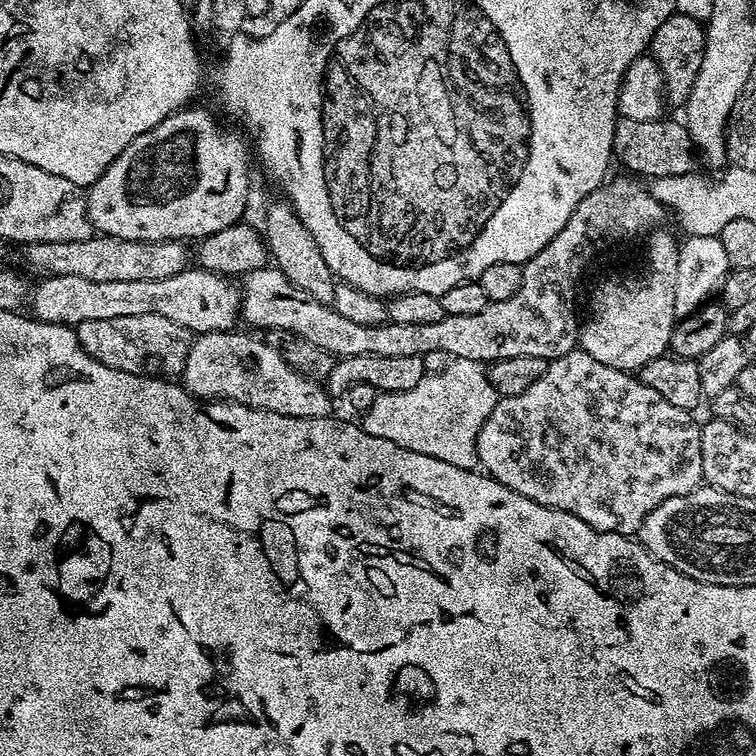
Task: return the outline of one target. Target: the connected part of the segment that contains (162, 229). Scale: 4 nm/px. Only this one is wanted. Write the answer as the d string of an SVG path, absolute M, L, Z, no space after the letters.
M188 106L179 112L173 112L171 116L167 116L167 118L162 121L158 126L154 126L149 130L146 134L142 134L141 136L135 136L134 139L130 142L130 146L126 146L126 150L122 150L122 154L118 154L115 158L112 159L112 163L109 164L108 168L104 171L97 180L91 184L91 186L87 189L86 199L88 202L88 217L90 218L90 222L92 223L93 229L99 235L102 236L113 236L114 238L126 238L127 240L133 240L134 242L158 242L159 240L178 240L181 242L196 242L201 238L209 236L210 234L218 234L218 230L226 230L232 224L241 223L242 217L240 216L244 212L244 207L248 204L248 152L250 156L250 148L249 145L244 142L240 138L236 138L235 134L232 132L227 132L226 129L223 128L222 125L219 124L218 121L215 120L214 117L211 116L210 113L207 112L204 108L196 108L197 106Z

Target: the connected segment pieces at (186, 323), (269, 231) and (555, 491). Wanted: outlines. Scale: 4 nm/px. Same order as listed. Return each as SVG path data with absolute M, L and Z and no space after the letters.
M189 266L184 271L174 274L174 278L157 278L155 282L89 282L86 278L78 278L77 276L49 276L39 281L40 285L37 288L33 287L30 292L30 304L32 300L31 315L42 322L50 322L51 324L66 324L75 326L82 322L95 322L97 318L130 318L130 314L162 314L162 318L170 318L170 322L178 322L178 326L182 326L193 334L201 332L226 332L237 327L238 321L241 319L240 302L242 292L239 287L236 288L231 279L226 276L220 276L216 272L211 272L199 266Z
M280 200L274 201L264 212L262 235L268 246L271 263L280 268L282 274L286 274L286 278L290 278L294 286L298 286L298 290L310 294L310 298L318 302L331 304L338 281L330 266L326 266L326 258L322 258L322 250L318 250L310 230L306 230L292 205Z
M573 350L562 354L557 360L549 363L546 374L534 382L534 386L526 386L522 394L513 396L501 396L496 401L494 410L490 410L490 418L478 430L478 442L476 443L476 458L479 467L487 475L494 477L502 486L530 498L547 508L566 510L566 514L574 514L574 518L582 518L586 526L590 526L599 532L613 532L623 536L632 536L639 533L644 519L662 502L666 502L675 496L685 496L698 487L701 487L704 475L702 474L702 446L700 445L701 425L692 421L693 413L686 408L674 406L674 402L666 402L658 390L646 386L631 372L623 372L617 368L606 366L598 362L598 358L592 358L582 350Z

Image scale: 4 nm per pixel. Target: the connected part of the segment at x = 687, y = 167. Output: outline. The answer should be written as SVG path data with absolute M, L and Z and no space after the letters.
M669 118L651 120L650 122L634 122L633 120L617 119L612 154L621 169L641 178L664 175L684 175L693 171L698 164L698 156L687 127Z

